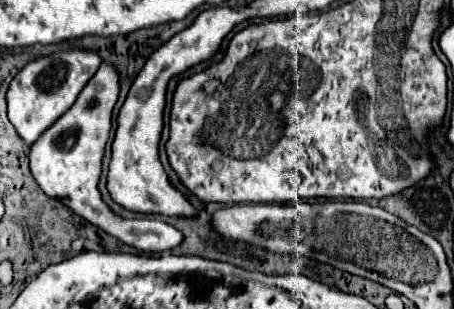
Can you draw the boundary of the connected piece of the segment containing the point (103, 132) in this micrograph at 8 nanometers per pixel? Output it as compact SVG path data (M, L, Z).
M101 64L93 80L83 88L77 102L69 112L65 112L47 132L43 132L41 140L31 146L29 168L39 184L39 188L49 196L61 200L67 208L71 208L77 216L85 218L93 226L103 232L115 236L117 240L141 250L141 252L165 252L175 248L183 234L167 222L149 220L149 218L123 218L115 214L101 198L99 178L101 164L105 154L105 144L109 140L111 130L111 112L119 96L119 76L109 64Z

